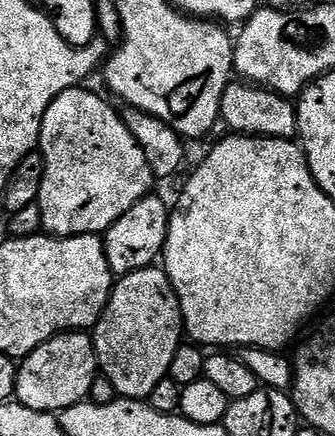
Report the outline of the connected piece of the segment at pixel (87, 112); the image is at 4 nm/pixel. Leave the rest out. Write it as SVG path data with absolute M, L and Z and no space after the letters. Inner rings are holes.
M87 88L65 90L52 104L48 104L48 112L44 112L42 121L42 137L40 153L44 164L44 176L40 184L40 192L36 205L40 208L42 230L56 238L75 238L81 234L105 235L106 229L132 204L147 197L156 185L154 173L148 168L148 160L144 160L144 152L140 152L140 144L128 132L126 122L121 113L113 110L98 94Z

